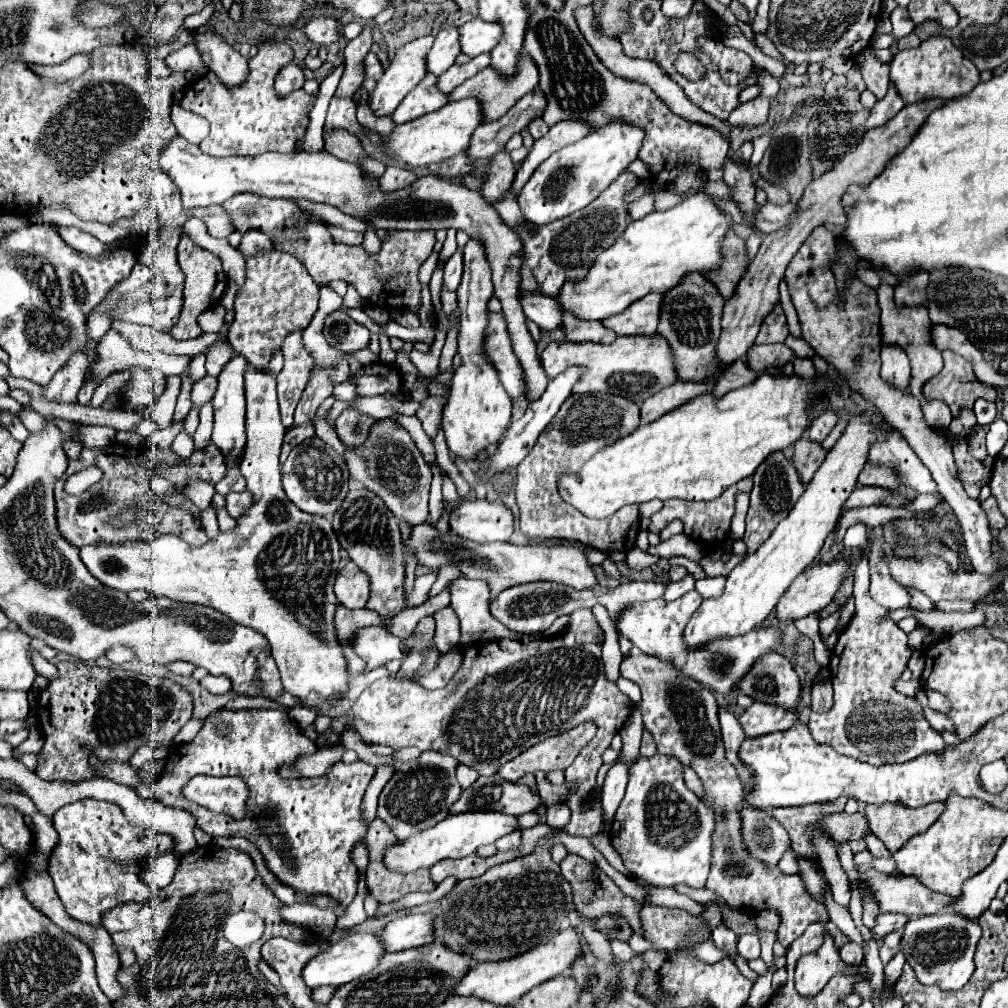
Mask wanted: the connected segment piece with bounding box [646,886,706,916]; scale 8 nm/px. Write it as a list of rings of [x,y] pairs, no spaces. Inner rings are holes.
[[[648,886],[646,890],[648,890],[648,894],[650,894],[646,902],[650,902],[650,904],[682,908],[682,910],[694,914],[694,916],[696,916],[696,914],[702,914],[702,910],[706,908],[704,904],[698,904],[698,902],[690,900],[688,896],[682,896],[682,894],[678,894],[676,890],[672,890],[672,888],[656,888],[656,886]]]

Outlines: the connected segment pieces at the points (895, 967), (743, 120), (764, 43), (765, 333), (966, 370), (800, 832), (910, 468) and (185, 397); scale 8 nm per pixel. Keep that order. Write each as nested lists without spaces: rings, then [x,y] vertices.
[[[900,950],[893,959],[884,967],[884,976],[886,985],[894,984],[902,973],[903,965],[906,958],[902,950]]]
[[[754,98],[746,104],[742,104],[740,108],[736,108],[730,114],[728,124],[730,126],[740,126],[740,128],[752,128],[752,126],[760,126],[768,120],[768,110],[770,110],[770,98]]]
[[[754,32],[754,42],[756,42],[756,46],[766,54],[766,56],[770,56],[770,58],[778,58],[778,60],[782,60],[786,66],[788,66],[788,62],[784,60],[784,56],[776,50],[776,46],[766,38],[766,34],[758,34],[758,32]]]
[[[780,302],[774,304],[772,312],[762,322],[760,334],[754,344],[774,344],[774,342],[784,342],[788,338],[788,326],[786,326],[786,316],[780,306]]]
[[[946,350],[942,372],[938,376],[930,378],[922,388],[924,400],[928,400],[928,402],[942,400],[944,404],[950,406],[952,416],[958,416],[960,410],[964,410],[964,408],[972,410],[974,402],[980,396],[994,402],[996,390],[978,382],[970,368],[972,368],[972,364],[968,360],[964,360],[956,352]]]
[[[846,796],[824,802],[824,804],[806,804],[802,808],[774,808],[772,816],[788,830],[792,838],[792,848],[798,858],[818,860],[818,850],[814,848],[814,834],[822,832],[824,836],[832,838],[832,834],[822,826],[822,820],[830,814],[842,812],[846,804]]]
[[[890,430],[882,442],[870,444],[870,462],[890,464],[900,472],[900,478],[906,486],[918,490],[920,494],[934,494],[936,484],[918,456],[902,442],[902,434],[898,430]]]
[[[187,367],[180,376],[182,379],[182,386],[177,399],[171,425],[175,425],[177,422],[184,420],[192,406],[190,401],[190,393],[192,390],[193,382],[190,379],[189,367]]]

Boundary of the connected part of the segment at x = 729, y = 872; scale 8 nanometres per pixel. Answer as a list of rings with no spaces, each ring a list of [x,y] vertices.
[[[632,646],[620,664],[620,674],[636,682],[642,690],[642,716],[644,726],[654,736],[656,746],[658,738],[664,738],[664,754],[676,756],[684,766],[690,766],[706,788],[704,802],[714,808],[716,830],[714,830],[714,852],[712,852],[712,870],[706,882],[706,888],[716,892],[732,908],[746,908],[746,912],[776,910],[782,918],[778,928],[778,942],[790,946],[812,922],[826,924],[828,912],[826,906],[810,896],[800,876],[790,876],[778,868],[768,870],[762,862],[752,860],[746,852],[740,836],[740,816],[738,810],[742,804],[742,782],[736,768],[724,756],[724,744],[718,728],[718,702],[710,688],[690,680],[672,662],[660,660],[656,656],[644,654],[640,648]]]

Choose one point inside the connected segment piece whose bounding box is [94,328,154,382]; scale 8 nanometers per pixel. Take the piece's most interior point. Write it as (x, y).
(114, 354)

